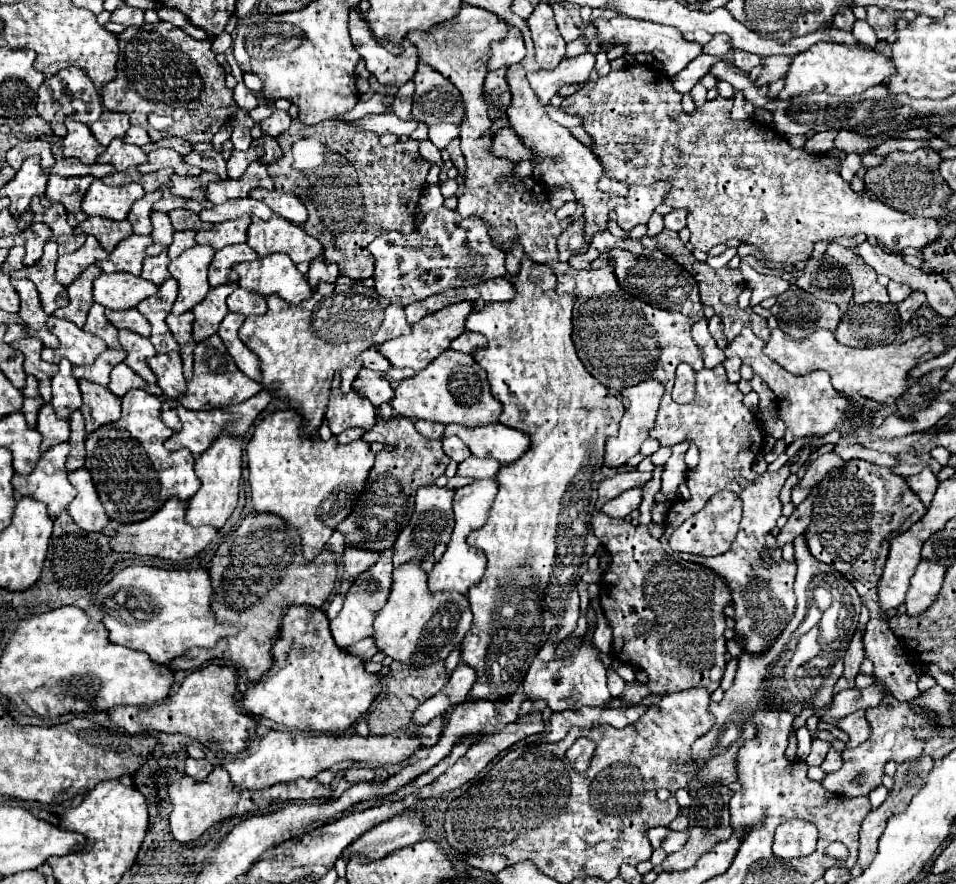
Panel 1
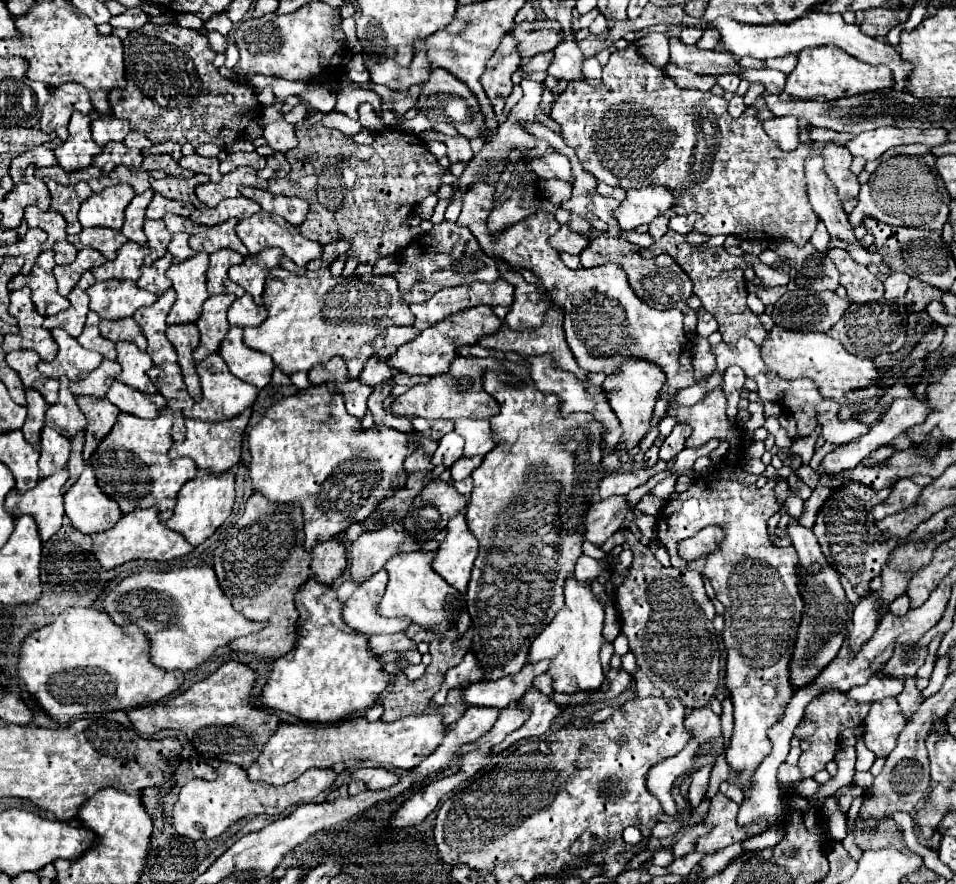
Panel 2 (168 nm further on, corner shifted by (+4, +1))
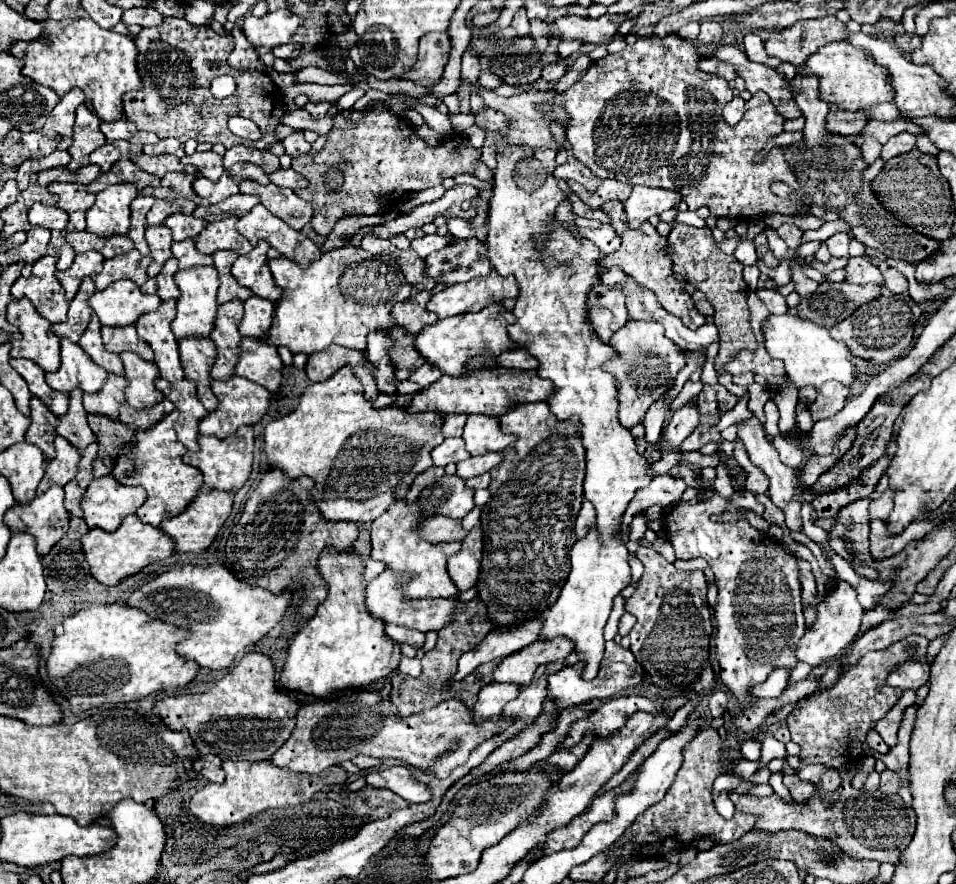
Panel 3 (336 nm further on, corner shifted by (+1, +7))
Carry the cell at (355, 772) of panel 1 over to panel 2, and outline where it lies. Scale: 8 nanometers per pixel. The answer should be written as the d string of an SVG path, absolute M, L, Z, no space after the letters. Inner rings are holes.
M363 768L363 770L355 770L351 776L355 780L363 780L367 784L367 788L371 788L371 790L389 788L391 784L395 784L399 780L397 774L393 774L385 768Z

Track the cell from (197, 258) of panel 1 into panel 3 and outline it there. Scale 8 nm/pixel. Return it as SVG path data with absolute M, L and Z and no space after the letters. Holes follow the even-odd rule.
M192 266L178 270L174 282L180 288L178 314L172 320L172 332L180 336L208 336L216 318L216 292L218 292L218 272L214 266Z

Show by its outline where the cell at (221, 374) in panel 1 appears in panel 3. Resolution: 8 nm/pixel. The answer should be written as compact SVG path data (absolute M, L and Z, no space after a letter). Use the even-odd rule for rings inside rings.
M230 376L228 380L214 380L210 386L212 386L214 396L218 398L218 408L208 412L208 416L200 420L198 428L204 434L212 434L212 436L220 436L220 438L230 436L232 432L236 432L236 428L240 424L256 424L264 416L264 412L268 408L270 392L264 386L254 384L254 382L246 380L246 378Z

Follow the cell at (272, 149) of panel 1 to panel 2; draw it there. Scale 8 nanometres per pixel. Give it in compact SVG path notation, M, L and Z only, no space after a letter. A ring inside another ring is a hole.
M277 152L275 156L269 156L267 158L267 166L263 168L263 170L259 170L257 172L261 178L265 178L265 180L269 180L269 178L283 178L283 176L287 176L289 174L289 162L287 162L287 158L285 158L285 154L281 154L281 152Z

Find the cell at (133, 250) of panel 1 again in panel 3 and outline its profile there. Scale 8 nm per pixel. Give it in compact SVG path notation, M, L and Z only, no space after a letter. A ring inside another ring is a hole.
M136 248L132 252L126 252L126 254L120 254L116 258L110 258L110 260L104 260L104 268L100 274L94 274L92 280L96 284L96 288L106 288L108 284L116 282L116 280L122 280L122 278L128 278L132 282L136 282L138 286L144 284L144 280L148 278L146 276L146 268L150 264L150 256L142 256Z

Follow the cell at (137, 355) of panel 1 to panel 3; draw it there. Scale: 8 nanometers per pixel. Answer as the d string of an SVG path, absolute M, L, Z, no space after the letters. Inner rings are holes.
M122 352L124 374L128 378L126 400L136 404L136 408L144 408L144 404L158 404L164 396L154 388L154 378L158 378L158 366L140 358L136 352Z

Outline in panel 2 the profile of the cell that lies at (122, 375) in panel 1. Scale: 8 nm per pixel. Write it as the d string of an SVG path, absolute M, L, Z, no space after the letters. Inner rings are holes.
M113 382L107 400L113 402L121 412L133 414L137 418L155 418L165 406L165 398L161 394L145 394L139 390L133 390L121 382Z

